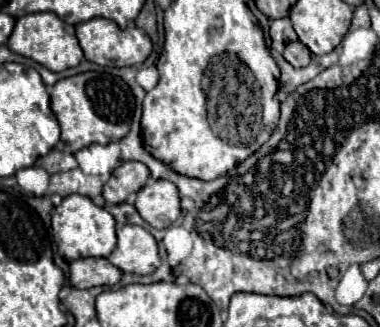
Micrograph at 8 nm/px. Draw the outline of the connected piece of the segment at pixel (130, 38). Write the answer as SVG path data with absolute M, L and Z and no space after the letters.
M95 17L85 23L79 23L77 25L77 39L79 39L79 45L85 53L85 59L91 63L103 65L103 67L141 65L151 53L151 39L143 29L139 29L139 27L119 29L117 23L113 23L111 19L103 19L103 17Z

